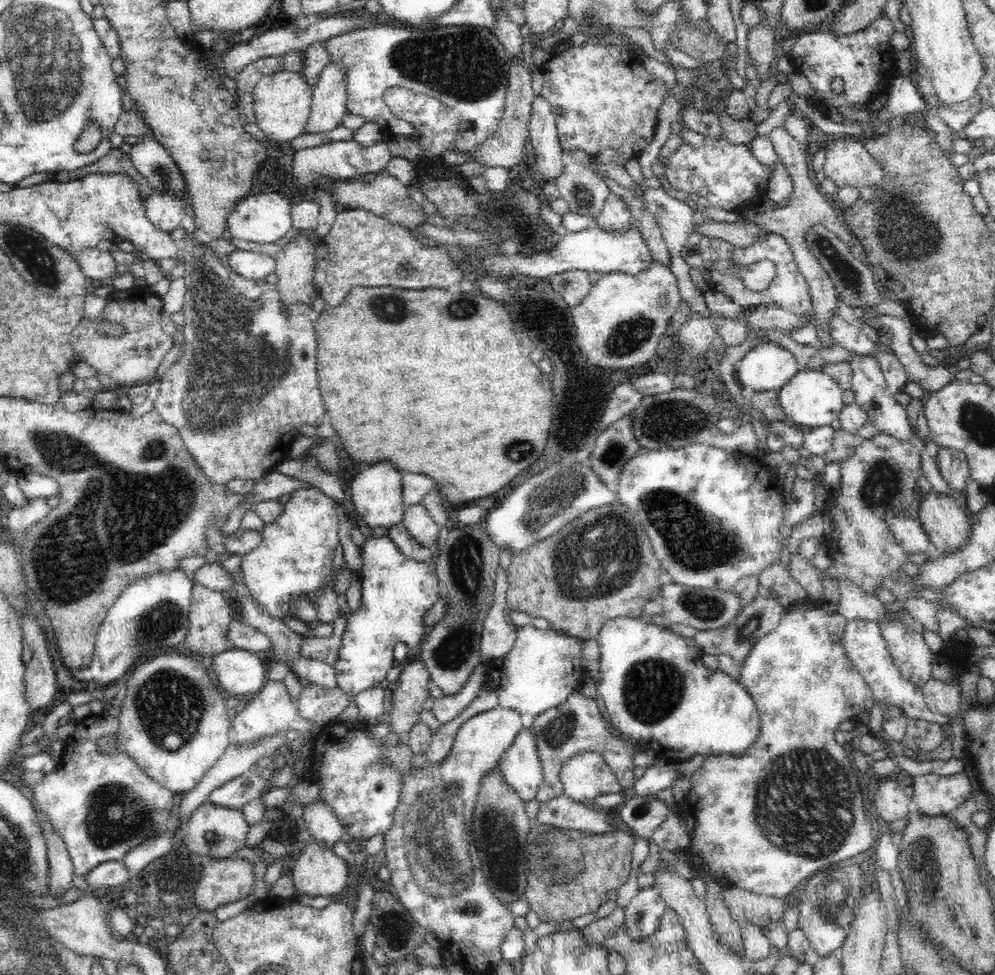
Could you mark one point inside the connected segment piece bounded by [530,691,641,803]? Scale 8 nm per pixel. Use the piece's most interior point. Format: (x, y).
(576, 726)

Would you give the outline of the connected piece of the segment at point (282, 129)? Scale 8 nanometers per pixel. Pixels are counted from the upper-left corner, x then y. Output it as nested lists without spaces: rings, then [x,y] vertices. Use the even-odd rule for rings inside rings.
[[[276,72],[258,80],[253,90],[253,109],[257,124],[269,140],[291,141],[306,130],[310,118],[313,87],[310,87],[300,72]]]

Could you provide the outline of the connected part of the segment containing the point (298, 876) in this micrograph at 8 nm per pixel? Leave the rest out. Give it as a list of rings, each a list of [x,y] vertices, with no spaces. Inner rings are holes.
[[[313,842],[301,849],[292,870],[296,896],[333,896],[348,882],[349,866],[330,846]]]

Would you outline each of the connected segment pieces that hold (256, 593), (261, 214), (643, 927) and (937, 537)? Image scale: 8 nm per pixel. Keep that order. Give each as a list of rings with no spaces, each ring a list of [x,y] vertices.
[[[311,484],[309,488],[296,490],[291,495],[292,498],[283,506],[284,511],[280,517],[262,530],[260,546],[241,556],[245,592],[256,600],[256,604],[260,604],[264,613],[280,619],[293,614],[293,603],[297,598],[312,596],[325,588],[331,576],[334,554],[339,542],[340,520],[337,504],[332,498],[328,498]]]
[[[262,192],[248,195],[238,202],[227,216],[227,232],[236,240],[274,244],[279,241],[293,226],[291,205],[288,198],[276,192]]]
[[[654,887],[639,889],[638,894],[627,904],[622,928],[636,942],[644,942],[659,927],[662,914],[669,906]]]
[[[940,492],[924,494],[918,507],[917,519],[928,534],[936,554],[960,551],[971,536],[972,520],[960,497]]]

